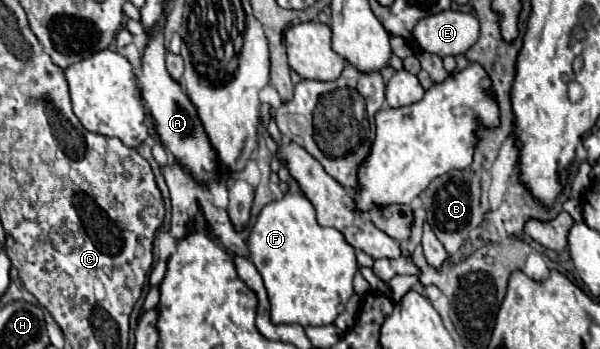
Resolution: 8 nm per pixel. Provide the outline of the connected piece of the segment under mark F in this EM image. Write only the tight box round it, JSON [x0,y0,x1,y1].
[246,165,358,327]

